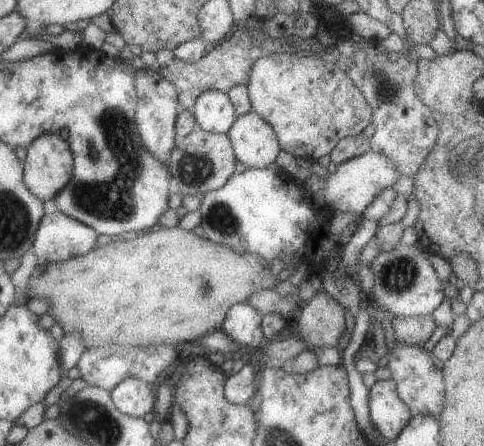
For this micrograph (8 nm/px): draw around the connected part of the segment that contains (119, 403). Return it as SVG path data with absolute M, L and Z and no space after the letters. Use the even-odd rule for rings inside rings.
M127 377L111 390L110 397L117 410L132 417L143 417L152 411L156 399L156 385L153 386L138 378Z

